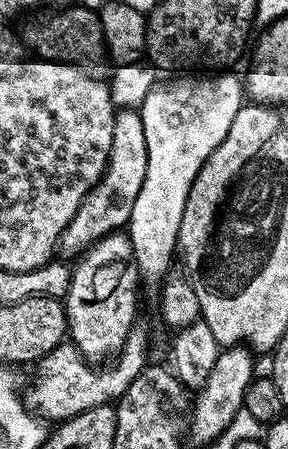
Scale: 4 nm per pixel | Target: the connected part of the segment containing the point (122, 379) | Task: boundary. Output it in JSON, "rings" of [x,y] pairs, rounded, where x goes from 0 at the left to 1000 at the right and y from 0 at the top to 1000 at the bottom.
{"rings":[[[469,728],[448,739],[434,773],[406,788],[399,808],[368,811],[361,817],[326,817],[299,804],[264,768],[219,764],[142,797],[135,806],[142,833],[118,844],[115,860],[101,869],[83,869],[80,891],[118,920],[170,942],[233,938],[247,929],[271,929],[278,920],[316,906],[403,895],[434,878],[441,862],[455,862],[462,846],[510,820],[503,784],[514,777],[514,746],[490,735],[490,728]]]}

